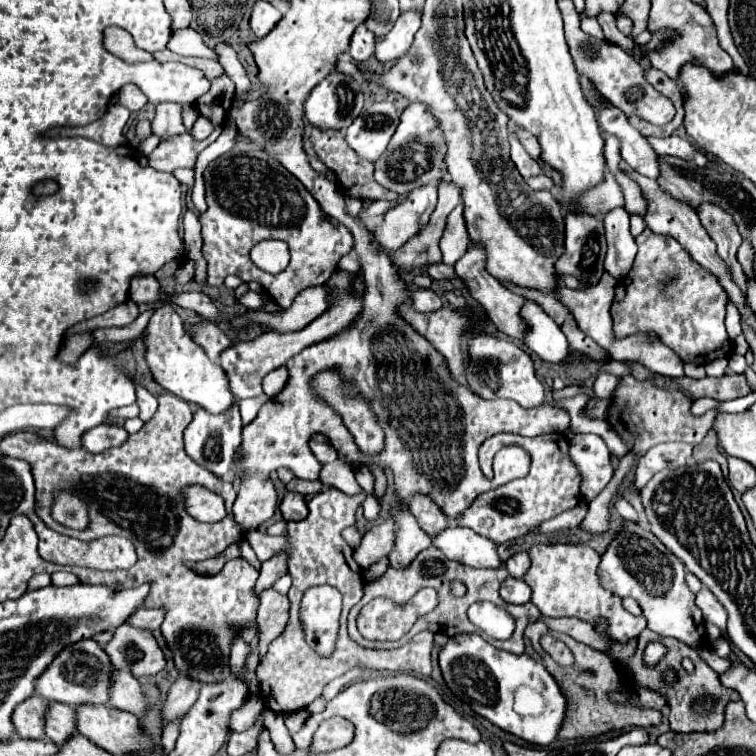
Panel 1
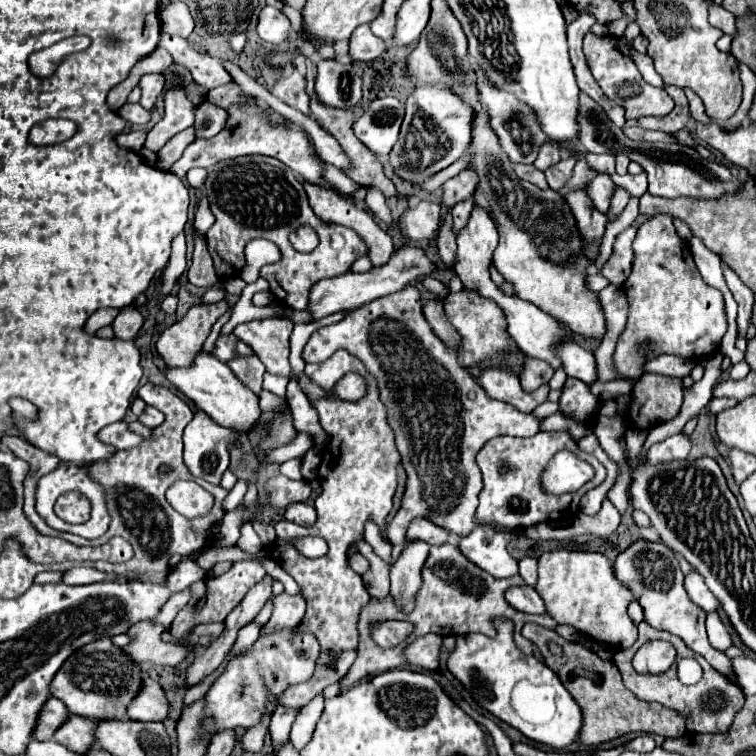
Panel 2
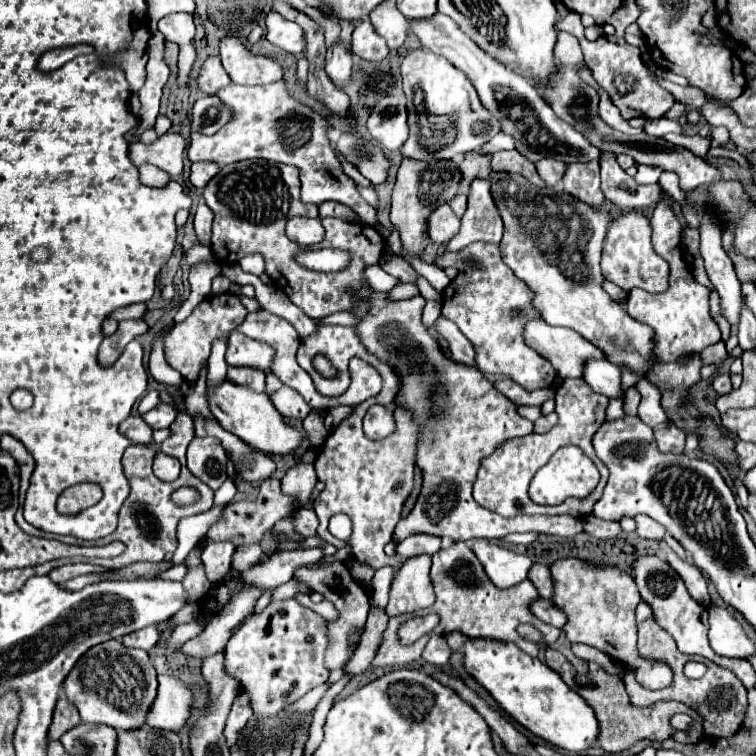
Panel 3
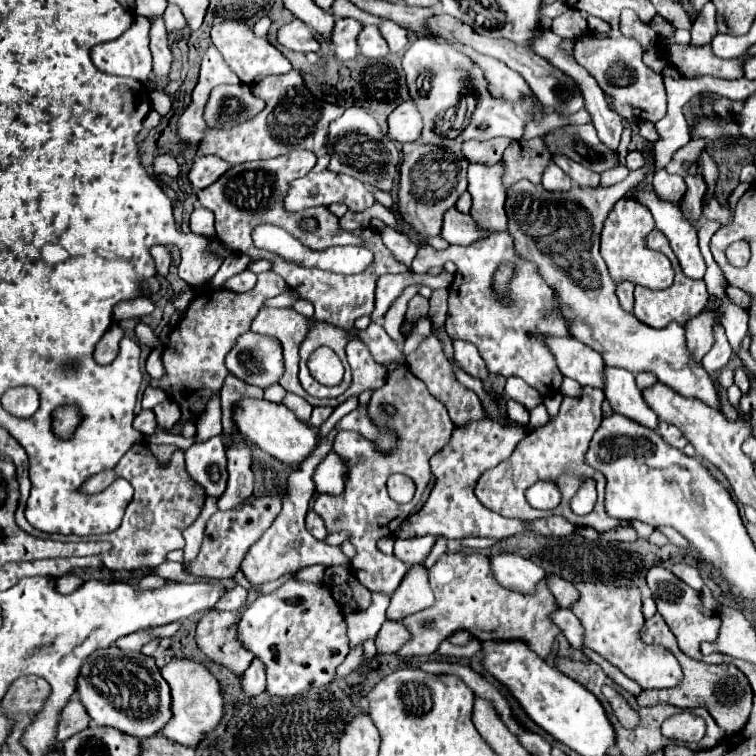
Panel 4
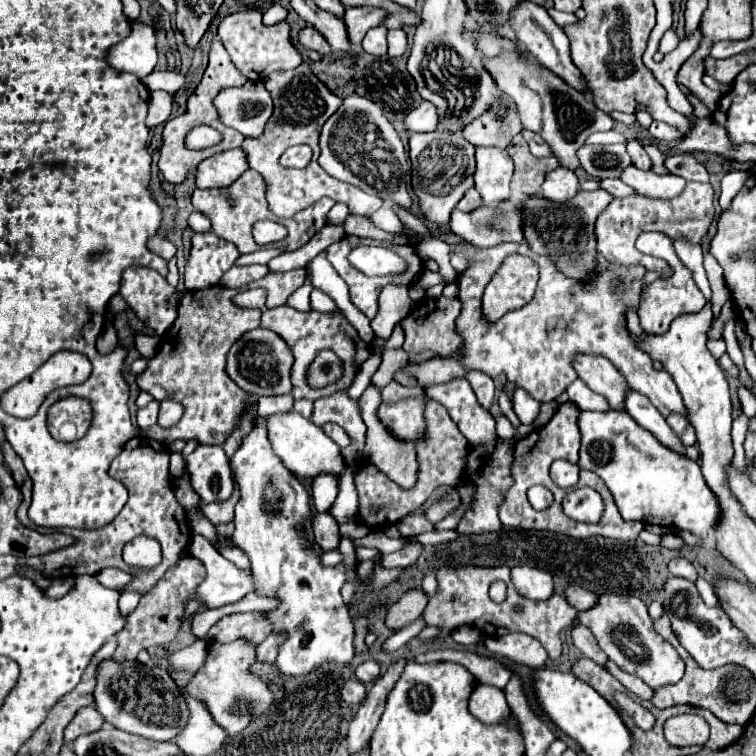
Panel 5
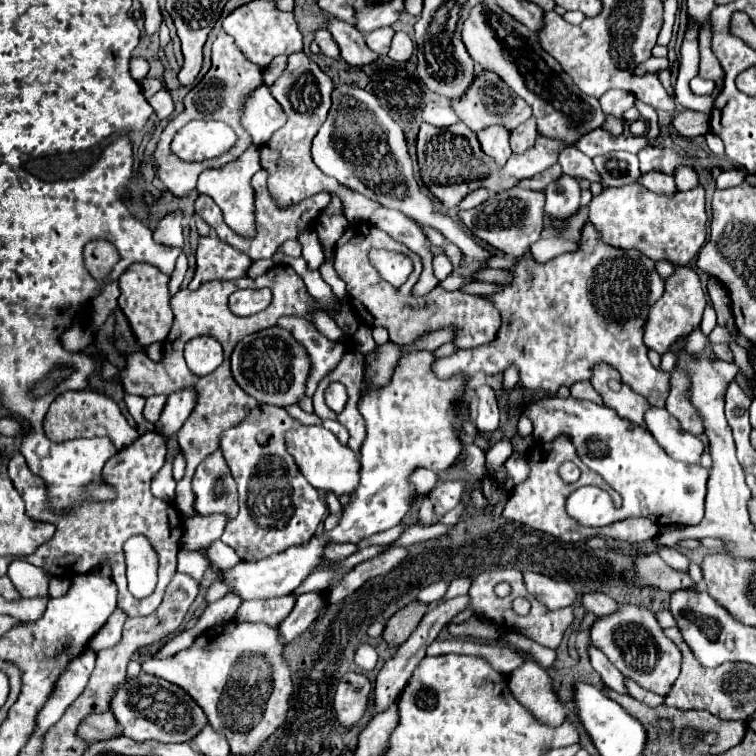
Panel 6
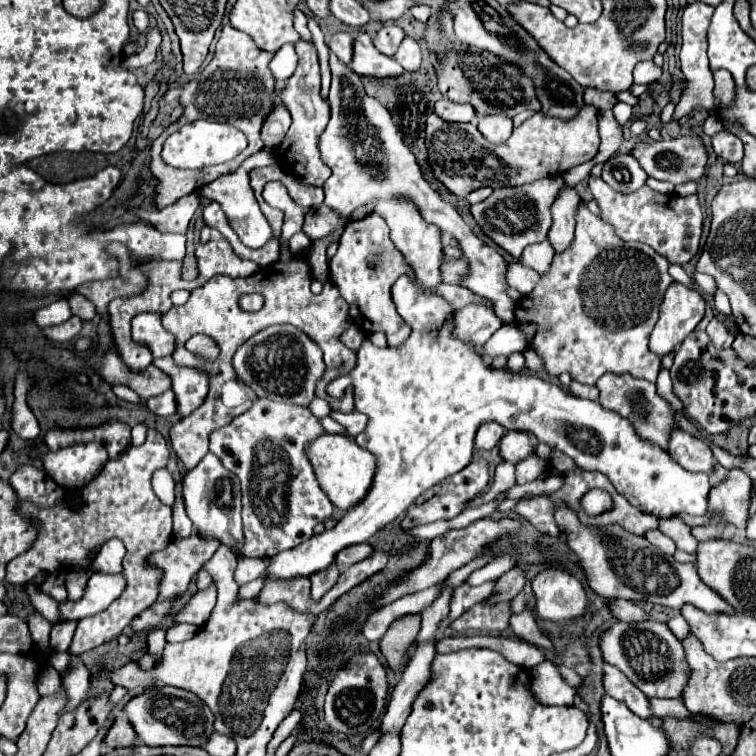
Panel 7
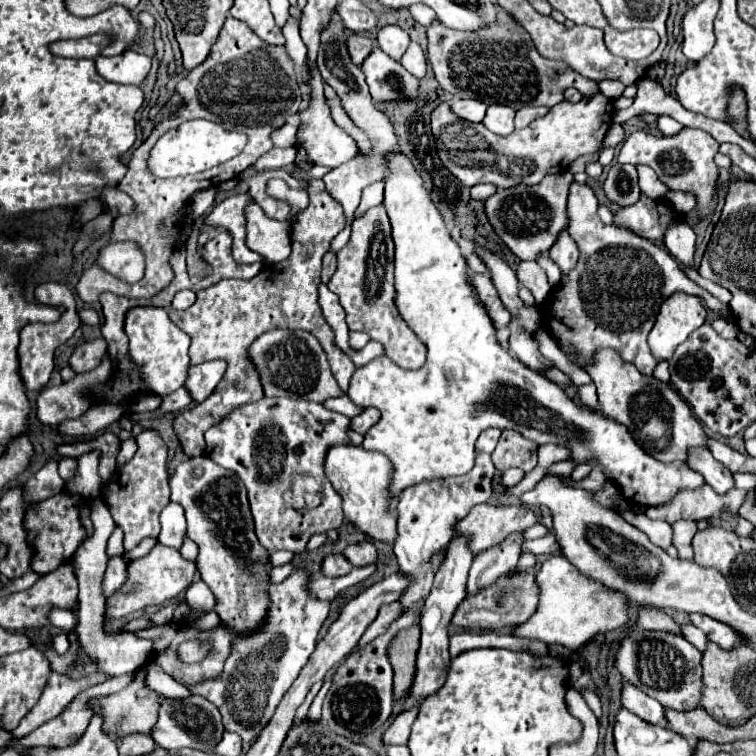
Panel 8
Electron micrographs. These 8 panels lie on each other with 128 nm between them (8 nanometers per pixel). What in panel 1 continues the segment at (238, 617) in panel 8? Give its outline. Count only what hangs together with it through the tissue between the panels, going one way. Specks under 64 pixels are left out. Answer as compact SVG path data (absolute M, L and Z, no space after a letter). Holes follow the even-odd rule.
M238 402L232 406L232 410L226 410L222 414L210 414L208 410L198 408L194 412L194 420L188 424L188 428L184 432L186 452L202 468L206 468L212 474L218 474L220 478L226 480L226 478L230 478L230 472L232 472L232 456L234 456L236 448L240 446L240 432L242 432L242 422L240 422L240 412L238 412Z

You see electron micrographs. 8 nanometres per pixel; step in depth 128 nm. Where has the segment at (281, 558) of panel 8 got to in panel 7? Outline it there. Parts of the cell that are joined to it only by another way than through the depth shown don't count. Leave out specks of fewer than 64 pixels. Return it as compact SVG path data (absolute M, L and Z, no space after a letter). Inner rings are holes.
M268 557L238 558L234 578L240 586L247 584L256 578L262 577L268 564L270 564L270 558Z

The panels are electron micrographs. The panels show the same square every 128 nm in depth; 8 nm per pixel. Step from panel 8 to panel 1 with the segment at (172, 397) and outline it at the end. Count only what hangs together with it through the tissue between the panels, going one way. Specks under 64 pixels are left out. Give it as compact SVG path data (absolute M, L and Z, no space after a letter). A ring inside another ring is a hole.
M102 424L102 426L90 428L86 434L82 434L82 448L92 454L98 454L112 446L120 446L122 442L126 442L126 438L128 438L128 432L122 426Z

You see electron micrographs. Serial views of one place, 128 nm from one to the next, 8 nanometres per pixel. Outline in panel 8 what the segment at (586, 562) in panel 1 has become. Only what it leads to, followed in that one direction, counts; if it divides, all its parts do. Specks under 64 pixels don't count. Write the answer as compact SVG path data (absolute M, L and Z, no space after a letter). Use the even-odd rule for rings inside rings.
M634 628L620 640L614 666L624 676L626 682L640 686L648 696L658 700L662 706L672 710L692 710L698 708L700 688L702 688L702 666L700 650L684 640L682 634L666 634L656 630Z

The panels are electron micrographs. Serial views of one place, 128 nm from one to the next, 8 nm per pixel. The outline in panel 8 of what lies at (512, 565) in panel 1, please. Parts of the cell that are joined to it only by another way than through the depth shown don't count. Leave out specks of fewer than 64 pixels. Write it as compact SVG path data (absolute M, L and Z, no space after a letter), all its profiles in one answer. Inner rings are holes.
M650 606L638 608L638 626L642 626L644 630L666 630L666 632L680 632L678 624L676 624L676 622L674 622L668 614L664 614L662 610L650 608Z

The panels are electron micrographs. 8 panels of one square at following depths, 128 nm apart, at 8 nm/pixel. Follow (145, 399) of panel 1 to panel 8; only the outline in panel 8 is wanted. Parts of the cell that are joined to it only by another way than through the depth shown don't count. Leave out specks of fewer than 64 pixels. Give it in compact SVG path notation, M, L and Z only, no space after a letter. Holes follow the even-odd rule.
M218 360L190 366L184 388L188 390L194 404L204 402L212 394L212 390L216 388L218 380L224 374L224 370L226 370L226 362L218 362Z

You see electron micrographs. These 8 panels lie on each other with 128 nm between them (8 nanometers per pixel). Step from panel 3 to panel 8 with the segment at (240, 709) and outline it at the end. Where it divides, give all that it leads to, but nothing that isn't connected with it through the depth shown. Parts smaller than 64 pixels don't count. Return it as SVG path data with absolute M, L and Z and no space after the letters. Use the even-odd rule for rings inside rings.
M330 554L330 556L324 558L320 570L322 570L322 574L328 576L328 578L338 578L338 576L350 572L350 570L352 570L352 564L346 562L346 558L344 558L342 554Z

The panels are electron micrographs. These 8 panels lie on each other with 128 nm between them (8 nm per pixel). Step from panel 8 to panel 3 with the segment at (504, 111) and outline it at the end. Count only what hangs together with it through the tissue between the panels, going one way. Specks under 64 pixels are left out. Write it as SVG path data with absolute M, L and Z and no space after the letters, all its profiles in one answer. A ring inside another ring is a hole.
M474 180L468 194L468 210L462 216L460 232L448 242L450 252L464 250L472 242L494 242L502 240L502 218L494 206L488 180Z

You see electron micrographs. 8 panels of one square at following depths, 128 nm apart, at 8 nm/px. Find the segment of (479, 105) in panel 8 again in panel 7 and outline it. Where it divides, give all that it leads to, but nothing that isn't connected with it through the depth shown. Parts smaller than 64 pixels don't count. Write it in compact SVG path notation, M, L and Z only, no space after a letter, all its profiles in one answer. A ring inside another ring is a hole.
M442 98L434 104L434 114L446 122L474 122L476 118L476 112L470 104L456 104L448 98Z

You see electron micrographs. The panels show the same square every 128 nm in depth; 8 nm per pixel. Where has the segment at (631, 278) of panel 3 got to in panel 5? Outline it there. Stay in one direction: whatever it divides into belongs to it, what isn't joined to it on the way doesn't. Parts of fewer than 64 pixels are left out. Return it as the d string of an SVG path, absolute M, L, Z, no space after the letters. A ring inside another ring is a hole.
M688 182L686 190L672 200L654 200L646 196L630 196L630 198L614 198L612 204L598 216L596 220L596 240L598 240L598 252L614 264L620 266L634 266L642 264L648 272L660 272L662 278L668 278L672 270L668 268L666 262L660 258L646 256L634 248L634 242L640 232L646 230L658 230L668 234L670 238L688 238L690 242L698 244L704 232L710 228L714 220L714 190L710 184L700 184L700 182Z

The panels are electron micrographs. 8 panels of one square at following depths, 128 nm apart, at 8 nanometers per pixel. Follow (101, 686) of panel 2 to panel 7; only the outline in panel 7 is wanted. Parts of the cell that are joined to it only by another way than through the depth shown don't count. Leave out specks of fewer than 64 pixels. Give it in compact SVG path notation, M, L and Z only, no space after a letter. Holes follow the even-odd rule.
M150 686L148 690L134 696L126 706L124 714L128 716L138 740L146 746L202 746L212 734L214 716L210 708L196 698L196 694L174 688L174 686Z

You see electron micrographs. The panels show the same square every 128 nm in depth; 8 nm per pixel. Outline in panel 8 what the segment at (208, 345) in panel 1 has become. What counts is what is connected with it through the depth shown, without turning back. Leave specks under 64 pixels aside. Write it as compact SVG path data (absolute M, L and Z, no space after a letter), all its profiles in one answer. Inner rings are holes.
M280 328L268 330L248 346L248 358L250 362L254 362L254 368L258 370L262 390L266 396L288 396L308 402L324 402L326 398L344 394L330 372L320 342L310 332Z

